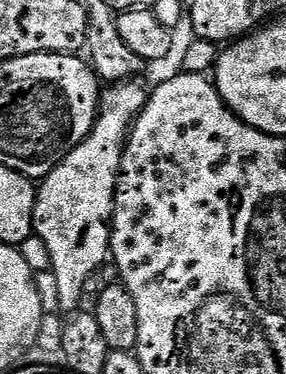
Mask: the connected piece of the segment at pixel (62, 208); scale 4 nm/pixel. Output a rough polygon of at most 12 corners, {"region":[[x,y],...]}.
{"region":[[149,91],[100,95],[96,123],[39,183],[32,229],[61,315],[109,261],[116,175]]}

